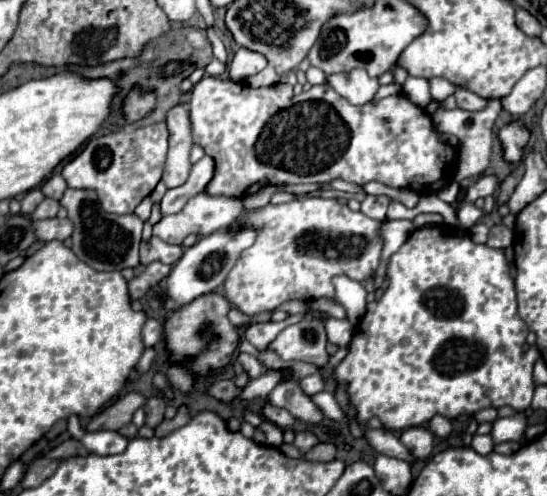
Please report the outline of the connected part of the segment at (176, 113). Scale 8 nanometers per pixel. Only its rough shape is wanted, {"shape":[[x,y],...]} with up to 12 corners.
{"shape":[[183,105],[167,113],[169,155],[163,183],[185,183],[191,171],[191,121]]}

